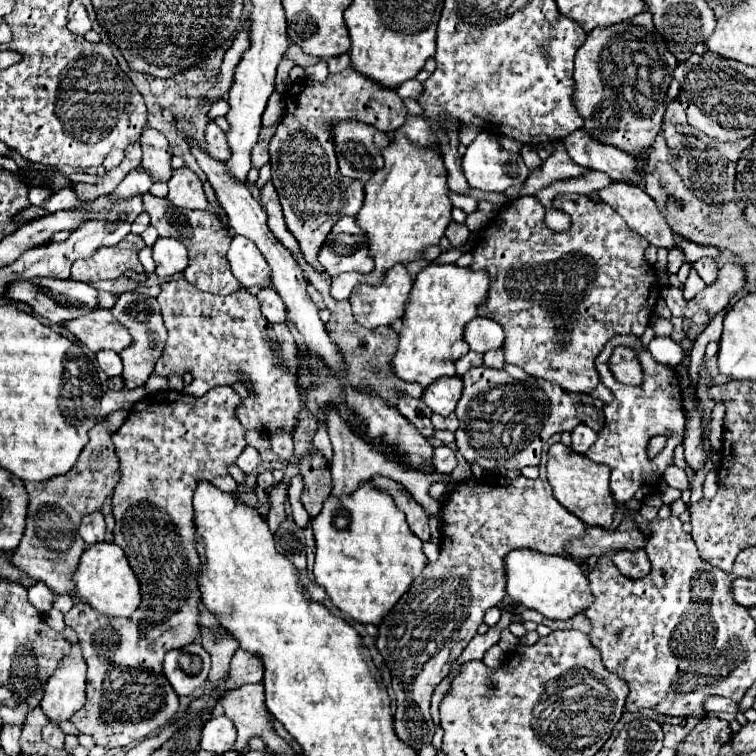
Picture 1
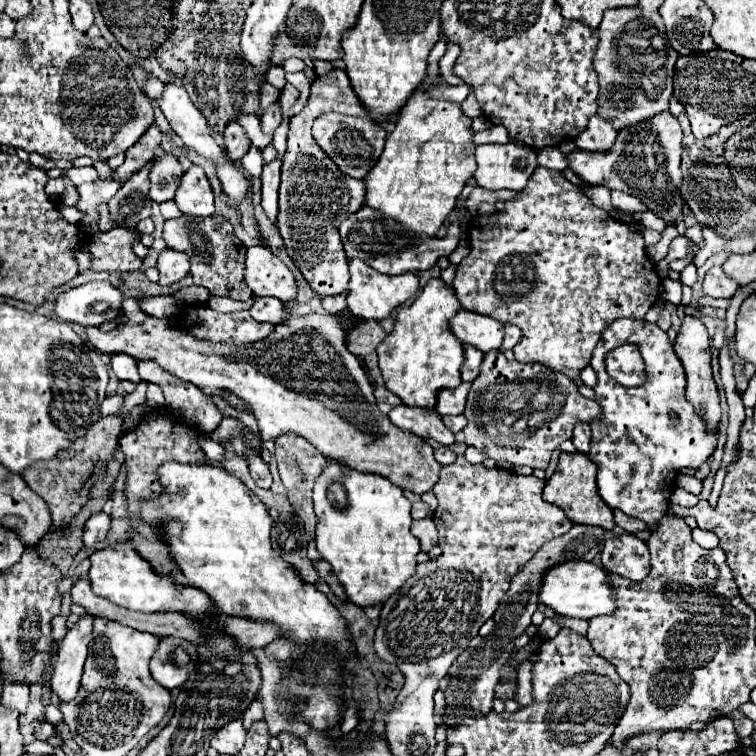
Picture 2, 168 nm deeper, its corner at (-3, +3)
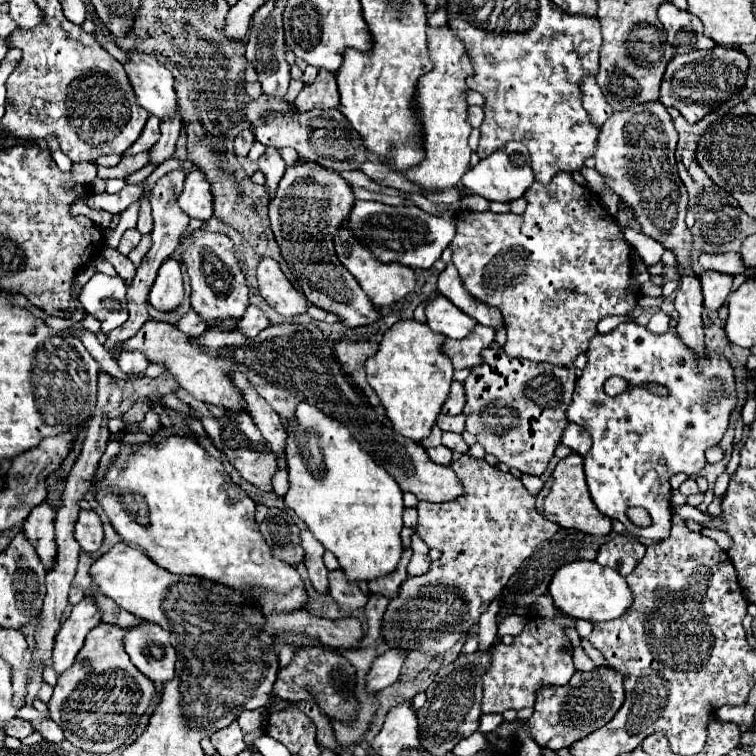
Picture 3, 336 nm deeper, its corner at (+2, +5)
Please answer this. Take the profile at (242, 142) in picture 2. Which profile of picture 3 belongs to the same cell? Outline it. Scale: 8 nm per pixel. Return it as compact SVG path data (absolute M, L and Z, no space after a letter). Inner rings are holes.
M243 130L243 132L235 138L235 154L237 154L237 156L247 156L249 148L253 146L253 140L255 140L253 132L251 132L251 130Z

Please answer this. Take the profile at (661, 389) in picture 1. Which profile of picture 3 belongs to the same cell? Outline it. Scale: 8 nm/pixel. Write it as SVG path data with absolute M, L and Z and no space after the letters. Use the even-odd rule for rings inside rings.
M623 322L609 334L595 334L591 338L589 350L587 350L587 366L581 374L581 378L575 384L573 400L567 408L567 418L579 426L583 426L591 438L593 446L589 454L585 456L585 474L587 474L587 486L591 492L591 498L595 506L609 516L611 520L619 520L625 524L627 532L641 538L651 538L655 542L669 536L671 530L671 484L669 478L677 472L685 474L697 474L707 462L705 462L705 450L711 446L717 446L727 430L729 414L737 404L735 396L735 382L733 382L733 370L729 362L719 354L705 354L705 364L689 352L681 340L677 340L677 334L673 330L667 330L665 334L653 334L645 326L639 326L635 322ZM611 376L621 376L629 382L629 388L617 396L607 396L603 390L603 384ZM645 382L657 382L669 388L669 396L661 398L651 394L643 388ZM641 506L651 516L651 526L639 528L627 518L627 508Z

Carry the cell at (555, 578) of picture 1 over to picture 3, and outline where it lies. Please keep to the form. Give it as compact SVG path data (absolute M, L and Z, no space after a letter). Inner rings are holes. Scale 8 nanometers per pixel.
M577 560L573 564L561 566L549 584L549 596L553 598L553 604L567 616L583 618L589 622L619 618L633 600L625 578L619 572L599 566L593 560Z

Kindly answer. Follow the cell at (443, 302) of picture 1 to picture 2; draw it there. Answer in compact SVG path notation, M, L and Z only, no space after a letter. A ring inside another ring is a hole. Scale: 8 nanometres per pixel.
M434 278L418 294L412 306L404 306L396 314L394 330L378 344L378 364L386 388L402 398L406 406L434 410L440 390L460 386L460 366L464 362L464 346L450 332L448 320L460 310L460 302L452 288Z

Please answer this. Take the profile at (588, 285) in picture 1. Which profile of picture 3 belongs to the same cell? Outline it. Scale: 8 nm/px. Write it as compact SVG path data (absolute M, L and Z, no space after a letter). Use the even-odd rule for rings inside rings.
M569 172L555 174L549 184L541 184L535 180L523 198L527 200L527 208L521 216L509 214L509 212L507 214L495 214L491 210L487 210L487 212L473 212L473 210L459 212L457 214L457 234L455 234L455 240L449 244L449 248L453 250L453 264L459 270L459 276L463 280L465 290L473 298L501 310L503 320L505 320L505 328L507 328L507 342L503 348L507 352L507 356L519 356L519 358L527 358L527 360L535 360L535 362L549 362L555 366L571 366L579 354L587 352L589 340L591 340L593 332L597 332L597 324L601 318L613 316L613 314L631 314L637 308L639 286L633 286L631 244L625 240L623 230L617 226L615 218L611 214L607 214L607 210L601 206L597 194L593 194L593 190L589 190L587 186L577 184Z

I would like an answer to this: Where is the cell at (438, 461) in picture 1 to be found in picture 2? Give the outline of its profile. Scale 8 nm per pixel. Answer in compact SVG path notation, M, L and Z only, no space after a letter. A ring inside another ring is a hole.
M440 446L440 448L436 448L436 450L434 450L434 456L436 456L436 460L438 460L442 466L446 466L446 464L452 464L452 462L456 460L456 454L454 454L454 450L452 450L452 448L446 448L446 446Z

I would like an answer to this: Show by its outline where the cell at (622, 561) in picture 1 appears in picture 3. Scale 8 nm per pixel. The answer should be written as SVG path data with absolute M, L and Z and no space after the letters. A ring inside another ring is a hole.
M617 534L599 546L597 562L601 566L621 572L621 576L629 576L643 556L645 546L635 536Z

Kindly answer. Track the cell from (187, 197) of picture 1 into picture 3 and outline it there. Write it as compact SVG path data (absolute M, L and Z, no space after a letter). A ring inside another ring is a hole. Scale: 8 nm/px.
M193 170L185 178L183 192L177 198L181 210L189 218L197 218L207 222L213 214L213 194L207 176L201 170Z

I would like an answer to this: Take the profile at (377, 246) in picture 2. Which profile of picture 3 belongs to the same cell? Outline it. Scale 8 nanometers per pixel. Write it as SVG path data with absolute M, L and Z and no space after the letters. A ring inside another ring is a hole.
M357 200L345 222L345 228L353 232L353 236L381 262L399 262L411 268L431 268L455 236L455 218L451 214L431 216L413 202L393 208L381 202Z

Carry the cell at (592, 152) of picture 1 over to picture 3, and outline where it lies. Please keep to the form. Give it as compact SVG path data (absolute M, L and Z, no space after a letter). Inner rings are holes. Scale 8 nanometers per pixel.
M595 78L593 80L585 80L585 84L581 84L581 90L583 90L583 108L591 116L593 124L597 128L601 128L605 124L605 120L613 114L613 110L605 102L605 98L601 94L601 88L597 86Z

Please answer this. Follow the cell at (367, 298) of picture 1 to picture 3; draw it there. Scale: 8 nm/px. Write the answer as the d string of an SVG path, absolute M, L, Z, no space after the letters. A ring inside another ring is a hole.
M341 226L341 232L337 232L335 236L335 250L341 264L355 276L355 280L361 284L361 288L365 290L365 294L369 296L375 308L391 306L415 290L413 268L403 264L381 264L379 260L373 260L373 256L369 256L369 252L361 248L361 244L357 244L357 240L353 240L353 236L349 236L349 232L345 232L343 226Z

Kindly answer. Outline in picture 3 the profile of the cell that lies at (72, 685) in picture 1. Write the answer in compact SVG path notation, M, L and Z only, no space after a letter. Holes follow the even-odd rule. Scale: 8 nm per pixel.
M85 596L85 600L81 600L77 606L73 606L71 616L65 620L65 624L61 626L61 630L55 636L51 666L57 672L57 676L61 676L67 668L71 668L77 652L83 646L85 636L99 622L101 622L101 616L99 616L99 610L97 610L95 602L91 600L91 596Z

